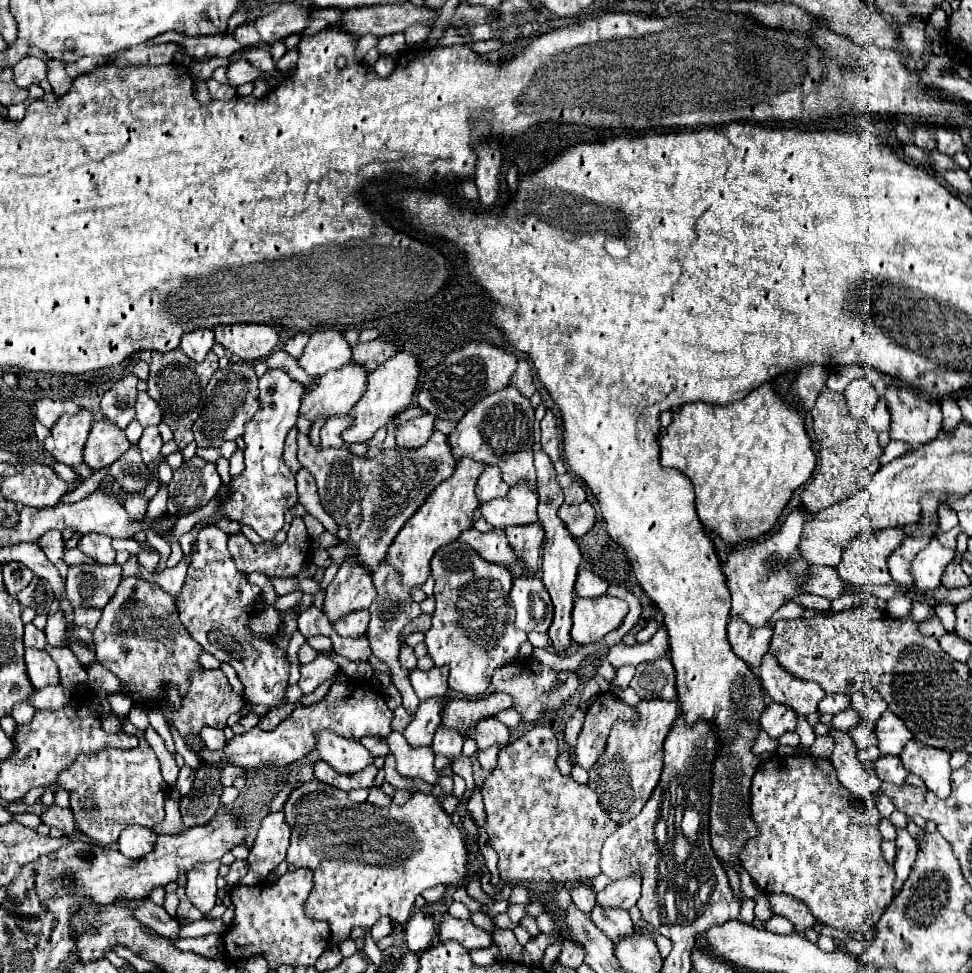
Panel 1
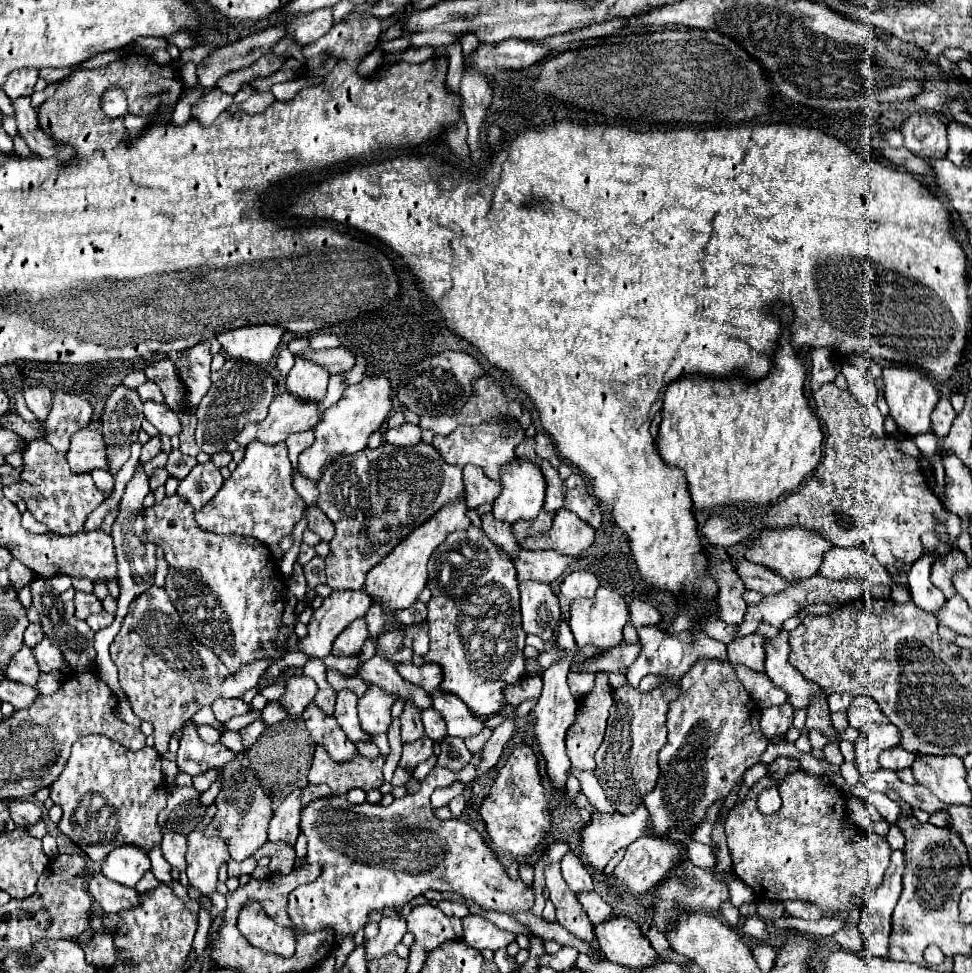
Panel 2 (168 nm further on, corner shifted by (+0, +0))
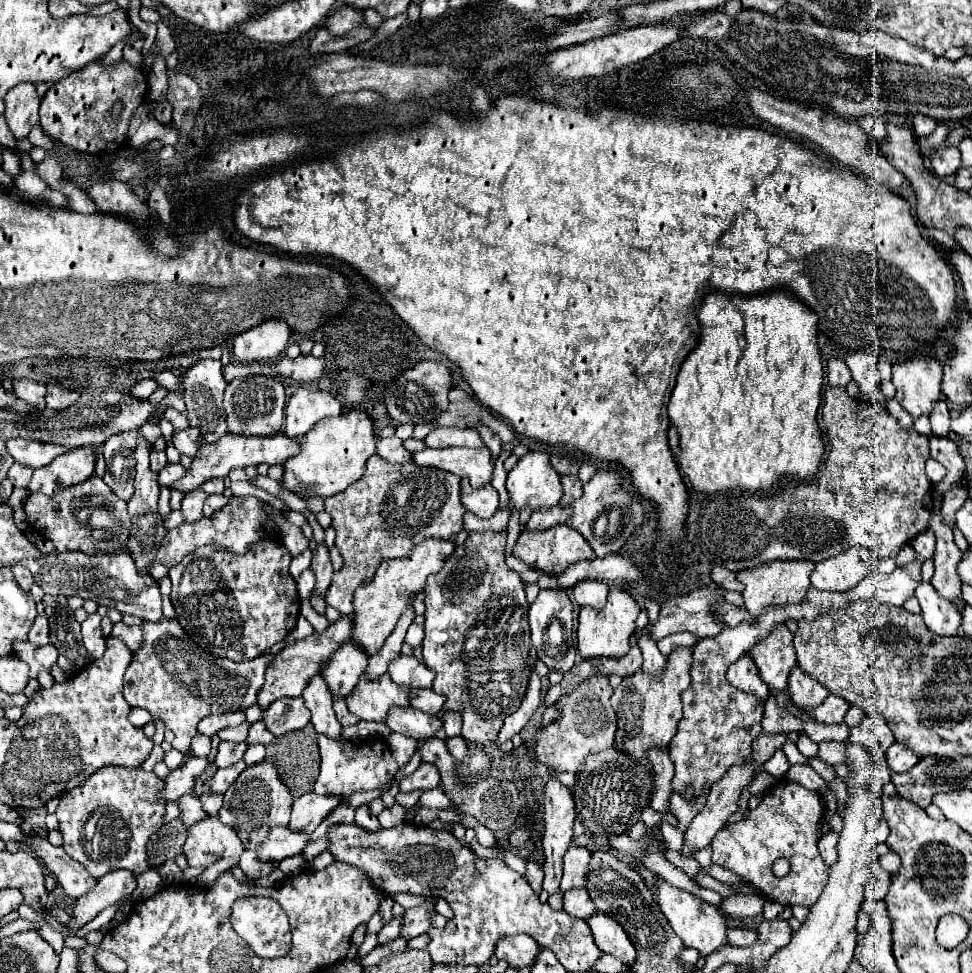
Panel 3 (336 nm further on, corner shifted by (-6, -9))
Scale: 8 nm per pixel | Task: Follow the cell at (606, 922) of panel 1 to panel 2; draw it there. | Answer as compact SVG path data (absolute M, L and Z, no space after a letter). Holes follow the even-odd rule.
M595 891L577 893L577 901L581 903L581 907L585 909L587 917L589 917L593 923L601 923L601 921L607 921L609 917L613 917L611 907L609 907Z

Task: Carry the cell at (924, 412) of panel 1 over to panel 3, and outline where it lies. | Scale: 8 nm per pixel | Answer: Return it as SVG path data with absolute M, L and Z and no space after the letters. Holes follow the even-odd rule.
M931 356L907 358L895 362L893 384L897 388L895 400L913 416L929 416L941 398L943 368Z

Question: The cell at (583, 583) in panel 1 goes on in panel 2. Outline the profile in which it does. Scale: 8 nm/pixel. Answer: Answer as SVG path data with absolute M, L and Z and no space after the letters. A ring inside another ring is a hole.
M573 571L559 585L561 595L569 601L575 601L579 597L593 597L597 587L599 581L591 571Z

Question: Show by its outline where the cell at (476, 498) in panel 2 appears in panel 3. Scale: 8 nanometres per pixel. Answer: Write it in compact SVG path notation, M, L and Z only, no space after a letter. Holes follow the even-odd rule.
M463 478L461 480L461 502L469 512L477 514L479 518L491 518L497 512L499 498L497 498L497 490L491 484L473 488L469 480Z

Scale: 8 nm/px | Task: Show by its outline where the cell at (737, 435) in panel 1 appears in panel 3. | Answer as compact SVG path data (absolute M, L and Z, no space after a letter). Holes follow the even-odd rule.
M777 290L775 294L757 294L757 296L727 296L727 294L709 294L699 310L699 322L701 322L701 340L699 346L687 356L683 362L677 384L673 388L671 400L669 400L669 420L679 432L679 468L683 476L687 478L689 486L695 492L701 492L705 496L715 492L727 492L727 490L741 490L747 494L765 494L775 484L779 484L783 478L791 478L797 482L807 482L819 472L819 464L825 456L825 440L817 424L817 408L821 402L821 386L823 386L823 366L819 358L819 346L817 346L817 314L813 310L807 310L803 302L797 302L791 294L783 294L783 290Z

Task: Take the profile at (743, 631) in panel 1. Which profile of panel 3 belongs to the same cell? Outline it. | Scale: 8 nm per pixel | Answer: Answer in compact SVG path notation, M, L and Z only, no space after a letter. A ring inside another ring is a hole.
M747 654L729 666L727 680L735 688L755 694L763 700L769 696L769 686L763 682L763 678L759 678L759 670L755 670L755 662L751 662L751 658L747 658Z

